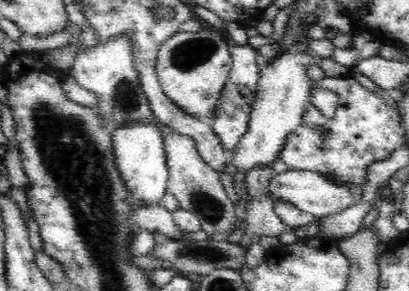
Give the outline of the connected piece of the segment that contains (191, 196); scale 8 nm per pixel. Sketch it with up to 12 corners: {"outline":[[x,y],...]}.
{"outline":[[164,135],[167,192],[207,234],[230,233],[236,206],[187,135]]}

